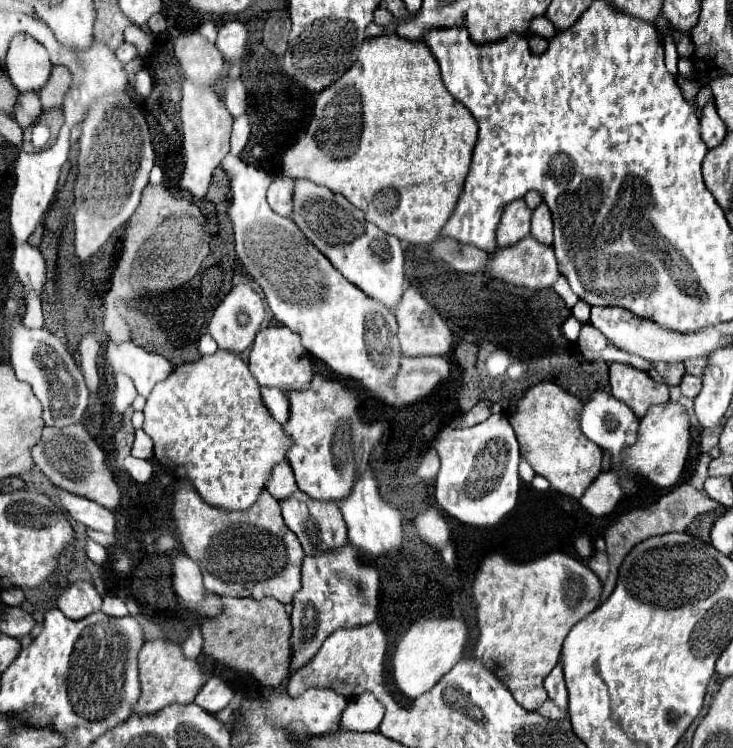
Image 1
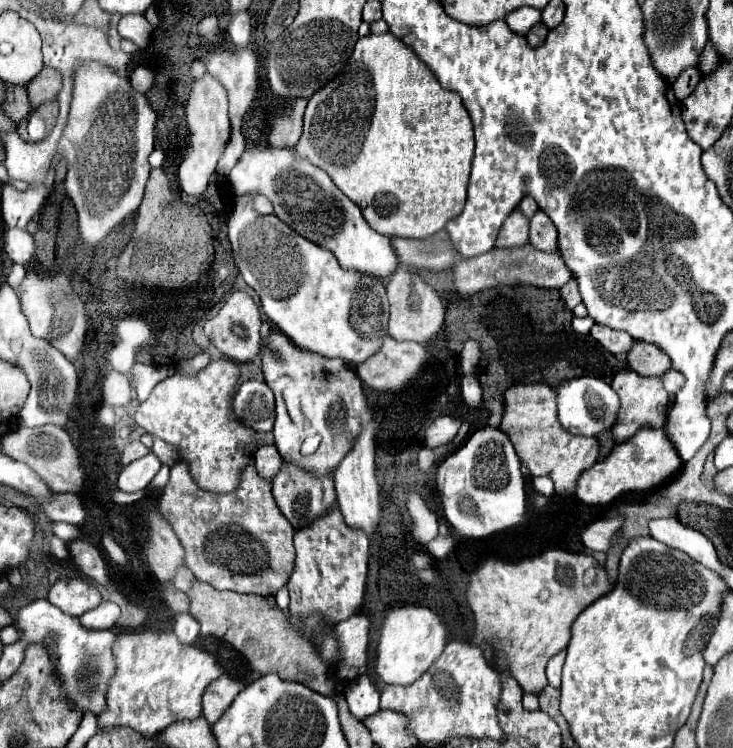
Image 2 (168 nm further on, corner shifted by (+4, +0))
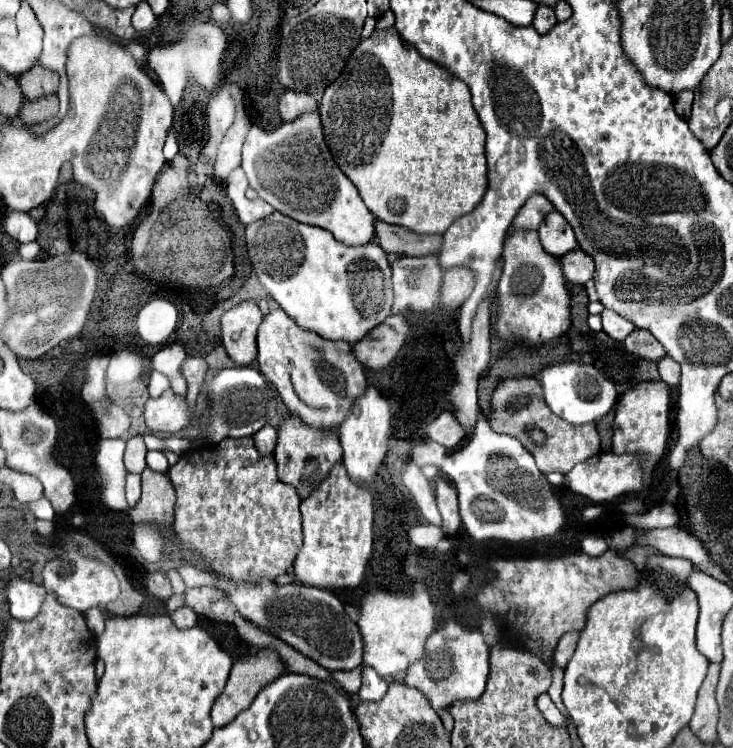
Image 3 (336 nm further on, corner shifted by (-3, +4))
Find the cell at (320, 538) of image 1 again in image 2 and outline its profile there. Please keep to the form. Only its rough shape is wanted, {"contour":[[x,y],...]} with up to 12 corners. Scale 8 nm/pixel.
{"contour":[[283,462],[273,498],[295,530],[335,506],[333,478]]}

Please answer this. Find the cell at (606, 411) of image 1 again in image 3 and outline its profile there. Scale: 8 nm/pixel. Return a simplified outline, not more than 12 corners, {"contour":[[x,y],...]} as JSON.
{"contour":[[592,364],[538,374],[548,408],[570,424],[596,422],[616,404]]}

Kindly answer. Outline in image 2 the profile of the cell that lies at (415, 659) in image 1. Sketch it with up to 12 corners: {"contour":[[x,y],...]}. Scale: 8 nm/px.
{"contour":[[393,608],[375,672],[409,686],[433,666],[449,632],[433,610]]}

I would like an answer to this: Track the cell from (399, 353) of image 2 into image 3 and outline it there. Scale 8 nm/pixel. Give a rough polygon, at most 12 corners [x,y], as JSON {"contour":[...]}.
{"contour":[[390,314],[352,346],[370,370],[386,368],[406,344],[410,326]]}

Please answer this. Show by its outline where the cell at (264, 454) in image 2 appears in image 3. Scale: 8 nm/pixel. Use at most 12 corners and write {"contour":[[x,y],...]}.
{"contour":[[266,424],[254,434],[260,454],[272,454],[276,428]]}

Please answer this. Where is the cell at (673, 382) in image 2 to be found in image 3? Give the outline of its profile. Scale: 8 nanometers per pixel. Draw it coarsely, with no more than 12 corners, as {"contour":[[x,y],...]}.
{"contour":[[670,356],[658,362],[662,382],[676,386],[680,380],[680,364]]}

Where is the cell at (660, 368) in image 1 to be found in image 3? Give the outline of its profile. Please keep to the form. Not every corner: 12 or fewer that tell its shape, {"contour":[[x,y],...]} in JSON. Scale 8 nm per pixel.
{"contour":[[636,328],[624,346],[630,354],[658,362],[666,350],[648,330]]}

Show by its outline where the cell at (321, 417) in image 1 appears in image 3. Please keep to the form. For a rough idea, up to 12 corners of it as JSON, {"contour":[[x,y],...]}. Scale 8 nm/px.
{"contour":[[282,308],[258,328],[258,364],[288,410],[336,430],[366,390],[348,342]]}

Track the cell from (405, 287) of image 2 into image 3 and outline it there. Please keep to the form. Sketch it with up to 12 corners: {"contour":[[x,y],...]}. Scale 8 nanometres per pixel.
{"contour":[[434,254],[392,262],[392,312],[434,312]]}

